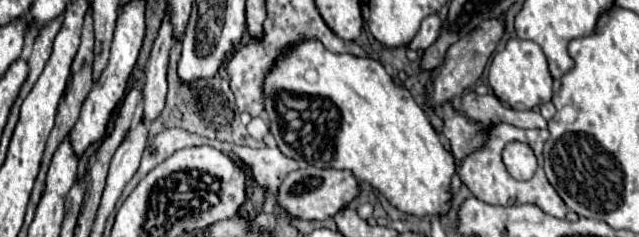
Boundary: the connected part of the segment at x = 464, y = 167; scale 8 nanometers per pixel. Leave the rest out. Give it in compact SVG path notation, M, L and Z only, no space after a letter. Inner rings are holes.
M499 123L495 127L491 127L489 131L489 141L483 149L471 153L469 157L465 157L459 167L457 167L457 175L461 177L461 181L469 187L469 191L483 203L489 203L489 205L525 205L525 203L533 203L537 205L543 213L547 215L553 215L553 217L559 217L563 219L565 213L567 213L567 207L563 203L563 199L557 195L557 191L551 187L551 183L547 181L545 173L543 173L543 157L541 157L541 151L543 151L543 143L547 141L549 137L549 131L541 131L541 129L517 129L509 123ZM509 141L533 141L533 153L539 161L539 167L533 175L533 179L527 179L527 181L517 181L513 179L505 165L503 165L503 159L501 159L501 151L505 147L505 143Z

